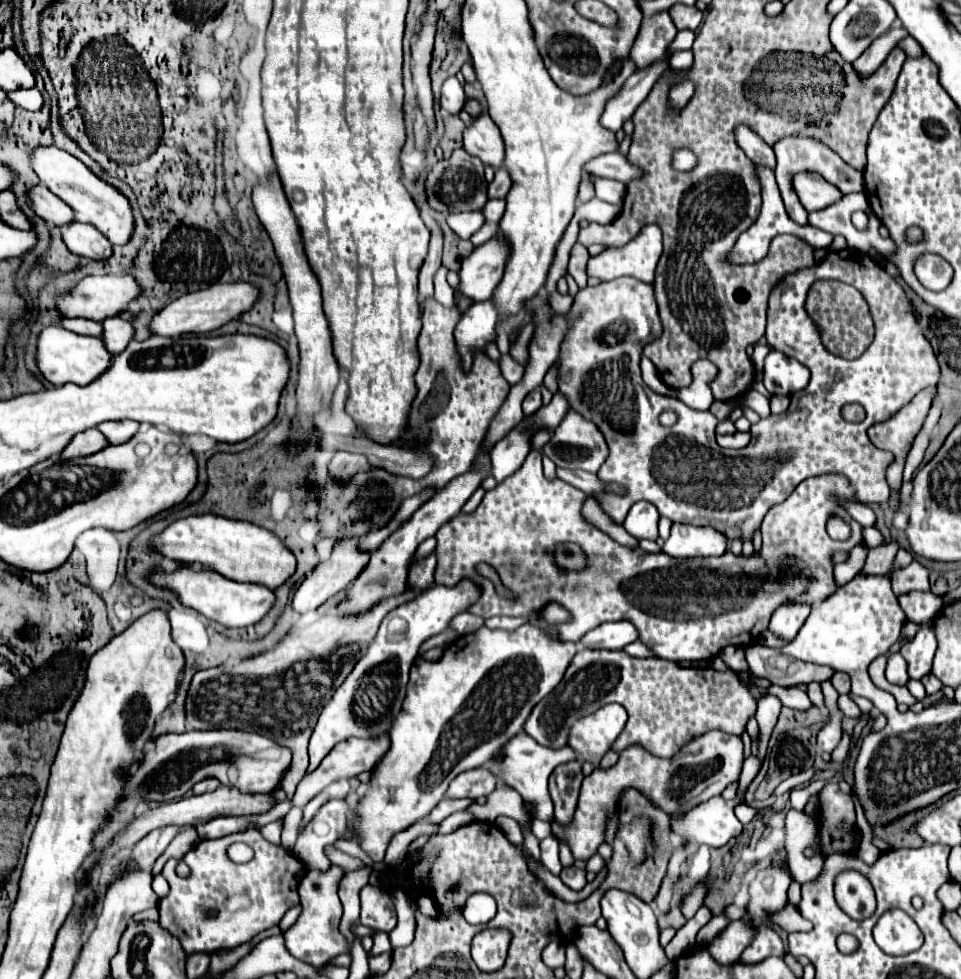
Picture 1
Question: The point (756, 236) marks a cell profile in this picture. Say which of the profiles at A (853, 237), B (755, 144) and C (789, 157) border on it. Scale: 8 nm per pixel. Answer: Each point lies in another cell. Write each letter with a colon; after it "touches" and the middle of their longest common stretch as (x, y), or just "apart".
A: touches (821, 229)
B: touches (765, 167)
C: touches (784, 204)

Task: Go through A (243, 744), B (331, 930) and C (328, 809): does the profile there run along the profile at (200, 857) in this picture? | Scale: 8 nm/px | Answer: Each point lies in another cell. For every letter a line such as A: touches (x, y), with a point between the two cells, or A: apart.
A: apart
B: touches (298, 886)
C: touches (299, 860)

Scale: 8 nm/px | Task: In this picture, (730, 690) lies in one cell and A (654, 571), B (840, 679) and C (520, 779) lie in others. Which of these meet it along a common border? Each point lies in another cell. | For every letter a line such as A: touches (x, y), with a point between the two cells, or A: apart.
A: touches (666, 659)
B: apart
C: touches (542, 744)

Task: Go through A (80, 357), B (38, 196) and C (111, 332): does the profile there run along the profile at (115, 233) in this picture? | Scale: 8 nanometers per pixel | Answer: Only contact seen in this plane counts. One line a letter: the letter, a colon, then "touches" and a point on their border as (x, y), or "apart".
A: apart
B: touches (61, 199)
C: apart

